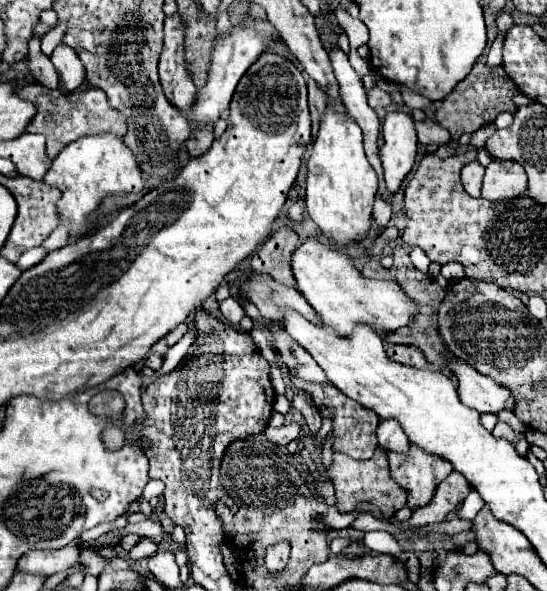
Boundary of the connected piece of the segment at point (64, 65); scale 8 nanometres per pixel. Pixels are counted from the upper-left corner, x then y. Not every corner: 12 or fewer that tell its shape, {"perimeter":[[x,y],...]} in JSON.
{"perimeter":[[60,43],[52,63],[60,89],[74,91],[84,81],[84,65],[74,49]]}

